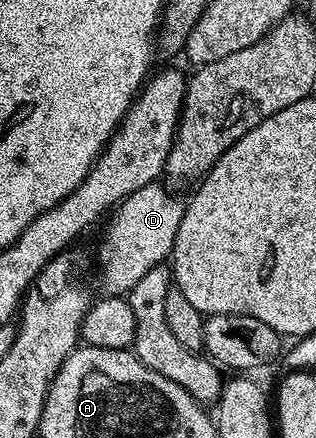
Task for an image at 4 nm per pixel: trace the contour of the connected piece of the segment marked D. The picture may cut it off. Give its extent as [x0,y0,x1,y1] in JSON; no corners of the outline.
[99,181,184,296]

